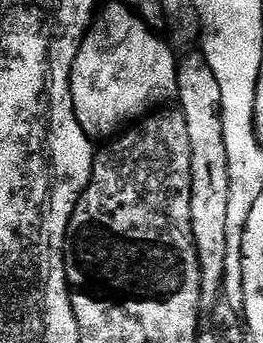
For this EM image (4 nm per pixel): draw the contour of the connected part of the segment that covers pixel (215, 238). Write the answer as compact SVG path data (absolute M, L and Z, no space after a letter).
M204 72L192 86L185 85L178 94L178 106L183 110L190 128L192 149L192 199L190 220L194 244L200 265L200 308L212 310L222 298L226 272L226 207L230 205L230 180L226 168L226 144L222 136L222 88L211 73Z

